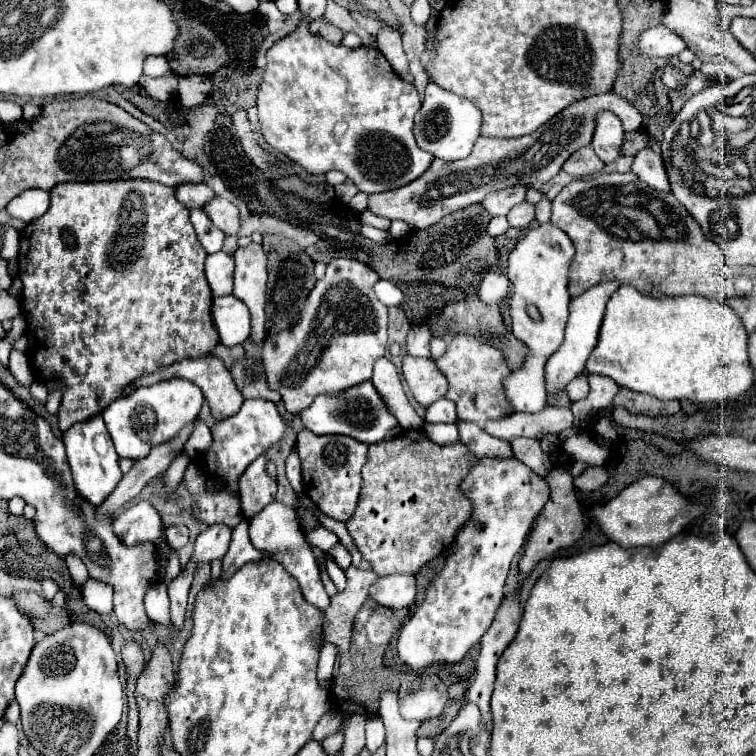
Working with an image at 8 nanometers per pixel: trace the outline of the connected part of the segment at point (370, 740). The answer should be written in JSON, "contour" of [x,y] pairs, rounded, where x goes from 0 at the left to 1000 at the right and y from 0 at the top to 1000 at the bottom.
{"contour":[[[487,948],[484,954],[484,988],[487,993],[497,993],[508,983],[508,959],[503,948]]]}

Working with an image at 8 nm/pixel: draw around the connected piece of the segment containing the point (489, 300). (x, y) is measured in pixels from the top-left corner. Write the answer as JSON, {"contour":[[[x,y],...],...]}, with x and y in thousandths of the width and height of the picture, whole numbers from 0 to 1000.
{"contour":[[[653,356],[648,361],[640,364],[638,374],[635,374],[635,396],[643,401],[643,403],[661,403],[667,396],[669,396],[669,388],[672,388],[672,366]]]}

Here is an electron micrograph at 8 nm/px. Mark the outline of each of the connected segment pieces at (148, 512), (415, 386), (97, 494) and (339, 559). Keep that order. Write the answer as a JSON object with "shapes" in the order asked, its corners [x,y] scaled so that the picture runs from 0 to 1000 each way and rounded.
{"shapes":[[[[183,663],[151,687],[151,705],[161,710],[167,721],[198,716],[212,724],[212,697],[214,687],[196,663]]],[[[534,470],[532,475],[532,493],[534,501],[548,520],[550,530],[561,538],[571,536],[574,530],[590,525],[593,504],[587,493],[577,485],[577,478],[569,472],[545,472]]],[[[132,549],[108,557],[108,560],[98,560],[87,573],[85,573],[85,589],[87,589],[87,599],[90,599],[90,612],[98,628],[98,639],[101,639],[101,649],[119,663],[122,668],[135,668],[135,663],[153,647],[156,636],[161,634],[161,623],[156,618],[156,599],[148,589],[148,581],[140,570],[140,562],[135,557]]],[[[447,718],[444,724],[439,724],[434,731],[437,731],[437,737],[439,737],[452,753],[458,753],[458,750],[463,747],[463,729],[460,729],[452,718]]]]}

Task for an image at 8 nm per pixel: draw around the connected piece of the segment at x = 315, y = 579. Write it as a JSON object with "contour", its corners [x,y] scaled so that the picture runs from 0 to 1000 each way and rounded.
{"contour":[[[357,665],[347,676],[341,676],[336,684],[331,684],[331,716],[339,726],[360,734],[365,742],[370,742],[378,755],[397,771],[399,787],[407,798],[413,798],[421,806],[431,806],[437,800],[437,790],[426,774],[423,758],[421,758],[421,742],[415,737],[413,724],[405,718],[399,697],[394,692],[394,684],[386,671],[378,671],[373,665]]]}

